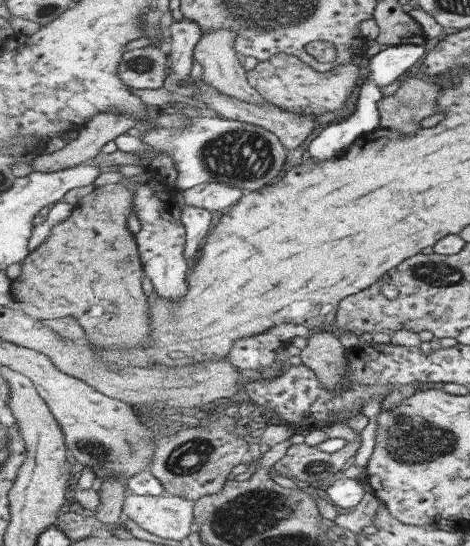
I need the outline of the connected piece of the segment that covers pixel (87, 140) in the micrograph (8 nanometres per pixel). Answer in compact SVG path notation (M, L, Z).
M106 112L94 116L84 127L79 128L78 136L73 141L68 142L64 148L51 154L37 156L32 162L35 166L35 172L58 172L67 169L67 167L73 167L73 165L85 164L91 159L95 159L97 155L101 155L101 147L105 147L109 141L115 142L117 137L126 134L131 127L139 127L139 123L134 118L118 112Z

